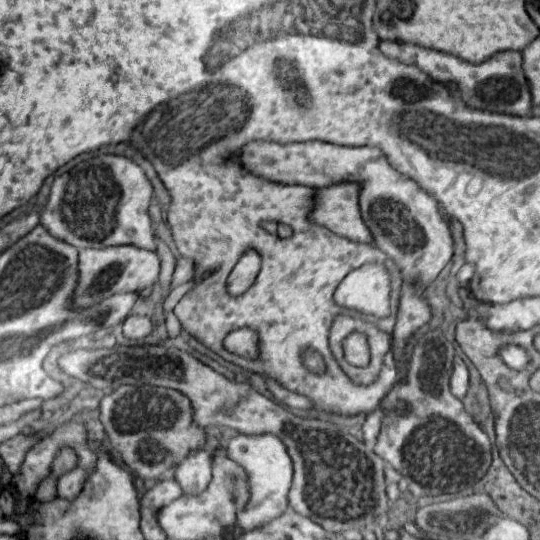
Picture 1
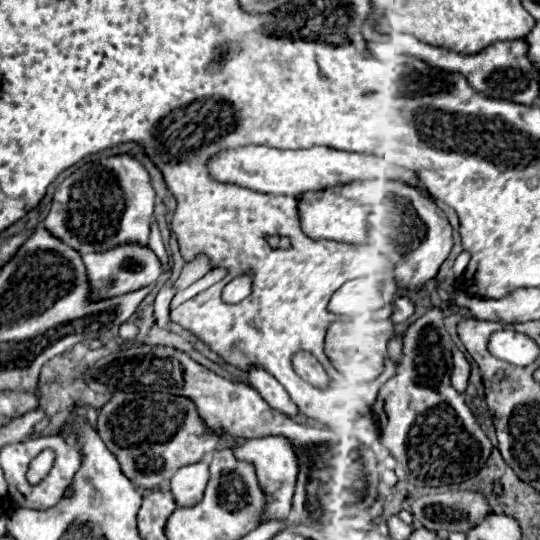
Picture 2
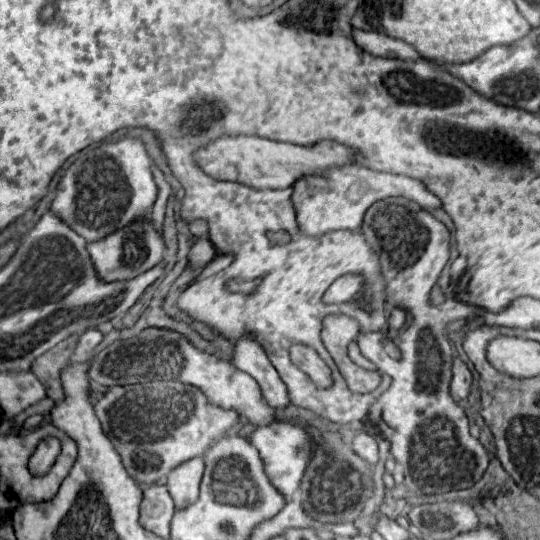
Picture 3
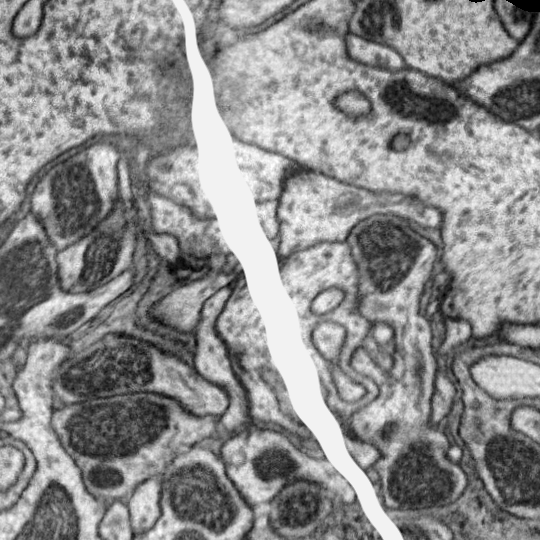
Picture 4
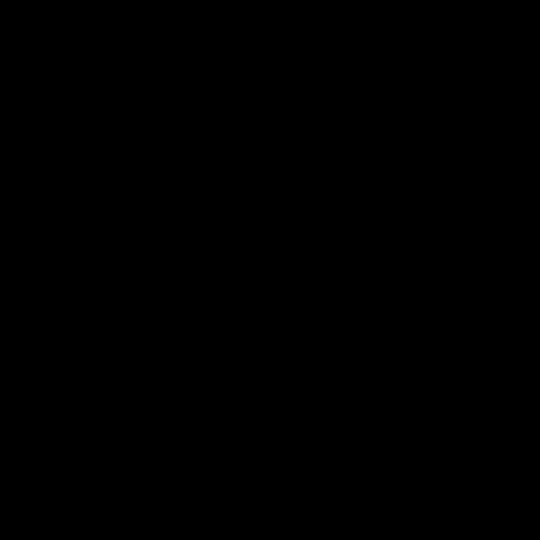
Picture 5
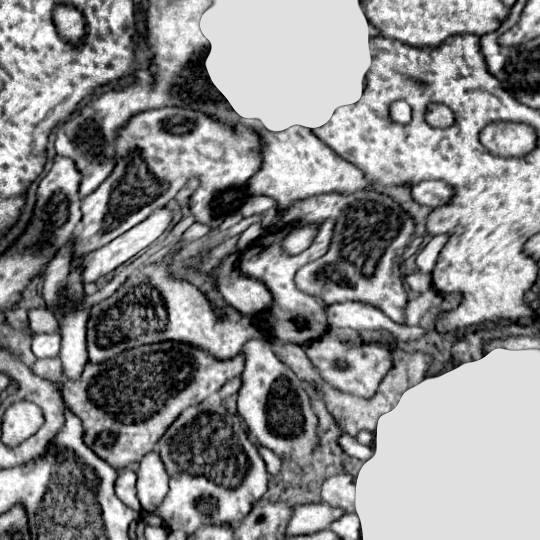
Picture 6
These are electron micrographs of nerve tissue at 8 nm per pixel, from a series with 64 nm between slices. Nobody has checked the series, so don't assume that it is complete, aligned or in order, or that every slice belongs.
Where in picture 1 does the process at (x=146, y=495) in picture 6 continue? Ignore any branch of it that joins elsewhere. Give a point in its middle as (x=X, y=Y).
(x=194, y=475)

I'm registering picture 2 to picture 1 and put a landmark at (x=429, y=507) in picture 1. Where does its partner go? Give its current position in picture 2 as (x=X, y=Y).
(x=429, y=499)

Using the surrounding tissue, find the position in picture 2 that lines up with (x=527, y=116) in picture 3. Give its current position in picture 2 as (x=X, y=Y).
(x=527, y=108)

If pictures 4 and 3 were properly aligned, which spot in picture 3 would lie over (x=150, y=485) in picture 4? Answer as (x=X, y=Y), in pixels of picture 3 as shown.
(x=187, y=471)

